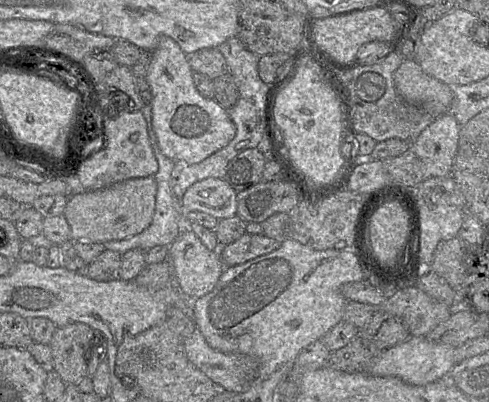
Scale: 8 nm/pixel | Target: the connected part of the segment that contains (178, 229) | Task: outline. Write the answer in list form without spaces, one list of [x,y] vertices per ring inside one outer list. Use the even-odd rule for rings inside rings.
[[[151,104],[144,105],[144,107],[141,109],[141,112],[146,120],[150,144],[159,165],[158,171],[154,175],[157,183],[156,206],[153,220],[144,231],[127,239],[113,240],[102,243],[107,250],[116,251],[120,254],[124,254],[132,249],[147,251],[159,245],[169,247],[172,242],[181,234],[184,227],[184,210],[182,209],[181,200],[176,197],[172,190],[172,171],[174,169],[175,162],[165,156],[159,148],[157,137],[152,125]]]

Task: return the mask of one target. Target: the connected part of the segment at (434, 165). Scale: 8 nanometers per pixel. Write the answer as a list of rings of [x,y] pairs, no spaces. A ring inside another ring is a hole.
[[[443,114],[411,143],[411,151],[424,164],[424,180],[450,176],[458,150],[461,126],[451,114]]]

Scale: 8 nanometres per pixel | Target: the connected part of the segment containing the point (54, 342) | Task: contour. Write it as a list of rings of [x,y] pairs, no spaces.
[[[84,323],[57,327],[50,343],[54,370],[66,384],[78,383],[88,376],[88,353],[99,334]]]

